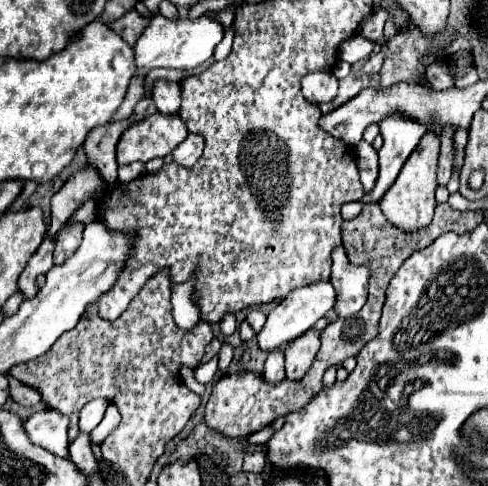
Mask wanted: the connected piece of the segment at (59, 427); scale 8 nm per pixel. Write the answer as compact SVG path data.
M51 408L37 412L25 422L25 430L33 444L43 446L55 456L69 458L69 418L61 412Z

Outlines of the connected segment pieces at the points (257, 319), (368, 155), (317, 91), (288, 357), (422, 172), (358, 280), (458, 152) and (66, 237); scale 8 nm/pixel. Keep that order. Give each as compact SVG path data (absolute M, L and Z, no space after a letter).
M253 310L253 312L249 312L249 316L247 316L247 322L249 322L249 326L253 328L253 332L255 332L255 334L257 334L257 332L261 332L261 328L263 328L265 320L267 320L267 316L265 316L263 312L259 312L259 310Z
M363 139L356 146L356 164L359 166L359 174L361 174L361 184L365 188L365 192L371 192L375 182L377 182L377 152L371 144L365 142Z
M309 72L301 80L301 92L313 104L331 102L337 94L337 78L331 72Z
M309 330L303 336L297 336L297 340L291 340L285 348L285 372L289 380L299 380L305 376L305 372L311 368L311 362L321 346L321 332Z
M427 132L425 138L421 138L421 144L413 150L413 156L409 156L409 160L405 162L393 186L379 200L385 218L403 232L415 232L417 228L427 228L433 220L435 188L437 188L437 156L439 156L439 138L433 132Z
M337 246L331 256L331 284L337 288L335 312L339 318L355 316L367 300L369 270L365 266L353 266L345 256L343 246Z
M455 126L455 134L453 134L453 150L455 150L455 160L453 160L453 172L459 172L463 168L463 160L465 160L465 146L467 146L467 130Z
M73 224L69 228L63 228L55 238L55 264L63 264L81 244L85 224Z

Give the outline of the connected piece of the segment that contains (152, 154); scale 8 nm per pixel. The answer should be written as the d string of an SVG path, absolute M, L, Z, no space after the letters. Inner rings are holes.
M153 114L127 128L117 144L119 166L131 162L149 162L173 152L187 138L189 130L179 116Z

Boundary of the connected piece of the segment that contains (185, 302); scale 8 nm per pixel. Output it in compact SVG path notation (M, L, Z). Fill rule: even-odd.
M195 274L183 284L171 284L171 290L173 290L173 296L171 296L173 318L175 318L177 326L183 328L183 330L191 330L201 318L199 308L193 306L193 302L191 302L193 286L195 286Z

